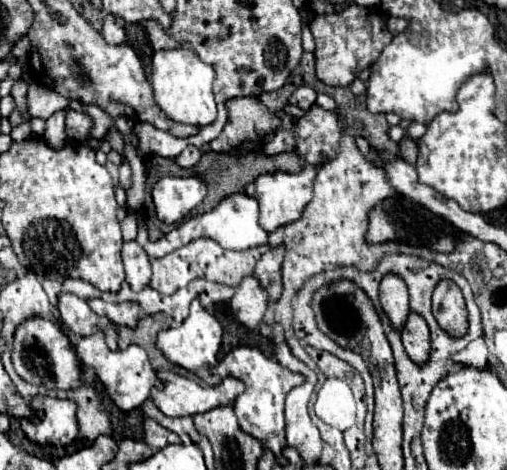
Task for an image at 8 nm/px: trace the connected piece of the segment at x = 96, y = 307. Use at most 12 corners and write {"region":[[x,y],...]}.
{"region":[[100,298],[88,300],[98,316],[116,326],[134,328],[142,318],[138,302],[110,304]]}

